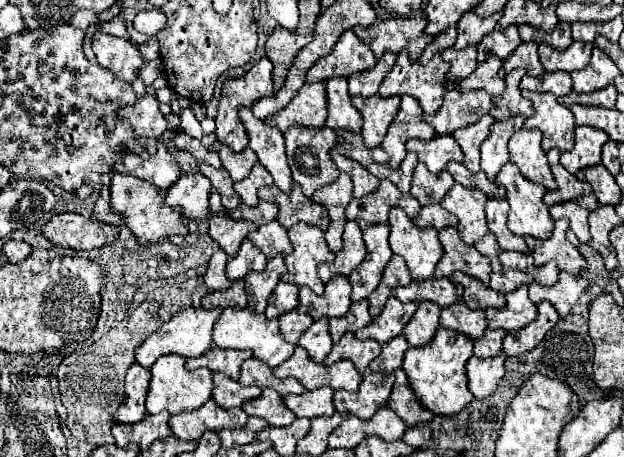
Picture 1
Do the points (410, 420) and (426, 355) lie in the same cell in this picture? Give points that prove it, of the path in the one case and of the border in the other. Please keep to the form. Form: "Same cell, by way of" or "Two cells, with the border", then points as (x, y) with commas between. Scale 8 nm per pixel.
Two cells, with the border (402, 367), (409, 379), (409, 386), (415, 392), (418, 403), (434, 415)

